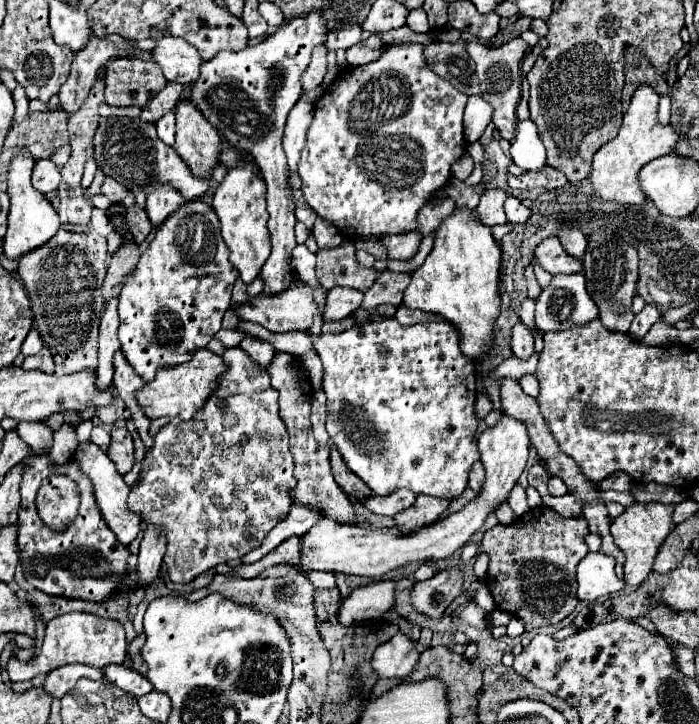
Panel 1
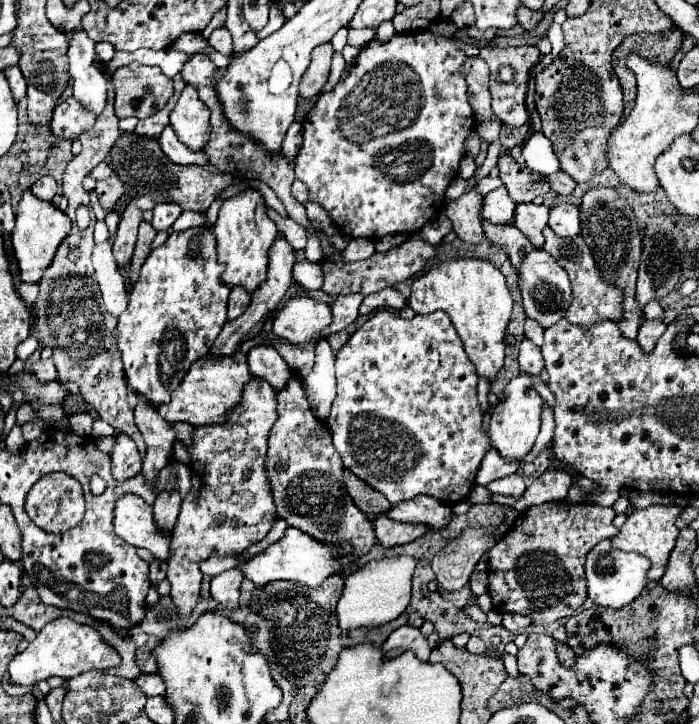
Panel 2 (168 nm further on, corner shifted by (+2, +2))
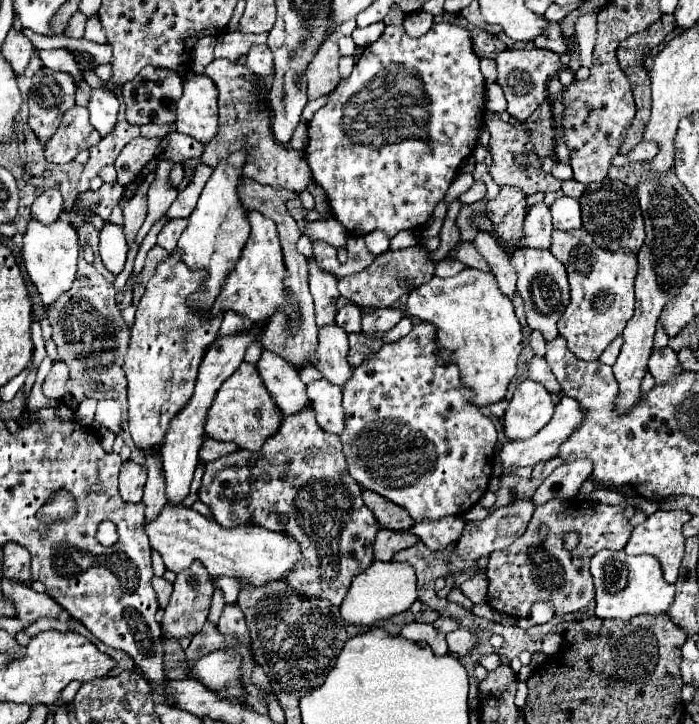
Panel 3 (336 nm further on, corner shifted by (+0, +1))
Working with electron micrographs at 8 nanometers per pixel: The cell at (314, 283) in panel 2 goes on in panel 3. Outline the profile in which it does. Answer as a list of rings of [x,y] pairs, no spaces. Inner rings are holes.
[[[373,231],[373,233],[365,235],[365,243],[367,243],[367,249],[375,255],[389,251],[389,237],[383,231]]]

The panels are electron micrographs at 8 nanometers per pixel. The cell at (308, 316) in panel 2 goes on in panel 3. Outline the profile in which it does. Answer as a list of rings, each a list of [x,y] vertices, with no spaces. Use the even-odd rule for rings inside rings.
[[[329,325],[319,331],[319,345],[313,363],[325,379],[339,387],[343,387],[343,383],[349,381],[349,375],[353,373],[351,365],[347,363],[347,351],[347,333],[341,327]]]

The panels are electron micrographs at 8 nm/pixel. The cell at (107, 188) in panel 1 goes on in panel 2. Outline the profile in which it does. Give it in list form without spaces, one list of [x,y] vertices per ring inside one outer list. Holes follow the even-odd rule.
[[[113,174],[111,178],[107,178],[107,180],[101,180],[101,182],[97,182],[97,186],[95,186],[95,192],[97,192],[97,196],[99,196],[99,202],[101,202],[101,206],[105,208],[105,210],[111,210],[113,206],[115,206],[115,202],[123,196],[123,184],[121,184],[121,180]]]

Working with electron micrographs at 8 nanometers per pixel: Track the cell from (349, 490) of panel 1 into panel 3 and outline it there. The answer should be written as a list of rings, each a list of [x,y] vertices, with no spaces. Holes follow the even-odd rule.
[[[363,491],[363,501],[375,513],[375,517],[377,517],[377,521],[383,529],[409,531],[415,523],[403,507],[397,507],[395,503],[389,503],[389,499],[385,499],[381,495],[375,495],[373,491]]]

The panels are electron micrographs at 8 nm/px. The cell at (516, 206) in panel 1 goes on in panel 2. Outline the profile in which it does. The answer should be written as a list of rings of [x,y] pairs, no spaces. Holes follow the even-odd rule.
[[[517,204],[513,224],[531,240],[533,246],[541,248],[543,244],[543,228],[547,226],[549,208],[537,204]]]

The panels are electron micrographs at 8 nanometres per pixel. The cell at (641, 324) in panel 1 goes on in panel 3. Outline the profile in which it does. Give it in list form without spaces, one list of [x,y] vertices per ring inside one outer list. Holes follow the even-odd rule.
[[[665,347],[663,351],[655,351],[649,359],[649,371],[651,371],[653,379],[657,381],[657,385],[673,381],[677,377],[677,371],[679,371],[677,353],[669,347]]]

